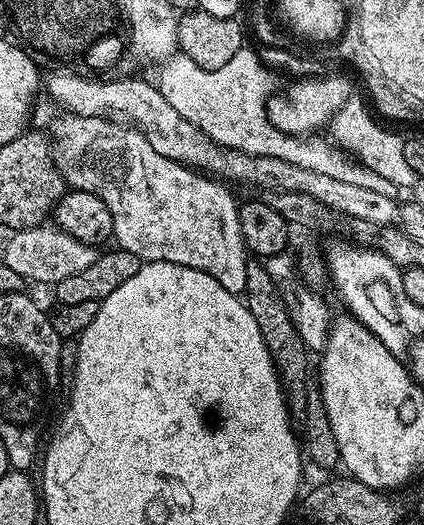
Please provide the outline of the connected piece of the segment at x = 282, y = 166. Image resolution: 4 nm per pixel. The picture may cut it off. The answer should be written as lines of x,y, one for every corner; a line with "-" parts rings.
73,70
60,71
47,76
43,88
44,91
49,91
49,96
55,103
65,107
66,113
75,116
120,118
138,128
147,138
147,142
151,142
151,146
159,154
163,154
163,158
171,158
176,164
183,164
225,182
234,180
237,184
254,184
260,190
307,194
329,212
342,212
349,216
350,221
362,220
379,225
398,223
398,201
387,198
387,194
379,194
375,190
367,190
367,186
355,186
351,182
338,182
335,178
327,178
327,174
303,170
303,166
283,162
281,158
249,156
245,152
219,146
211,138
204,136
191,122
187,122
187,118
183,118
183,114
179,114
179,110
175,110
167,102
167,98
163,98
156,83
148,84
145,80
105,80
109,78
90,78

